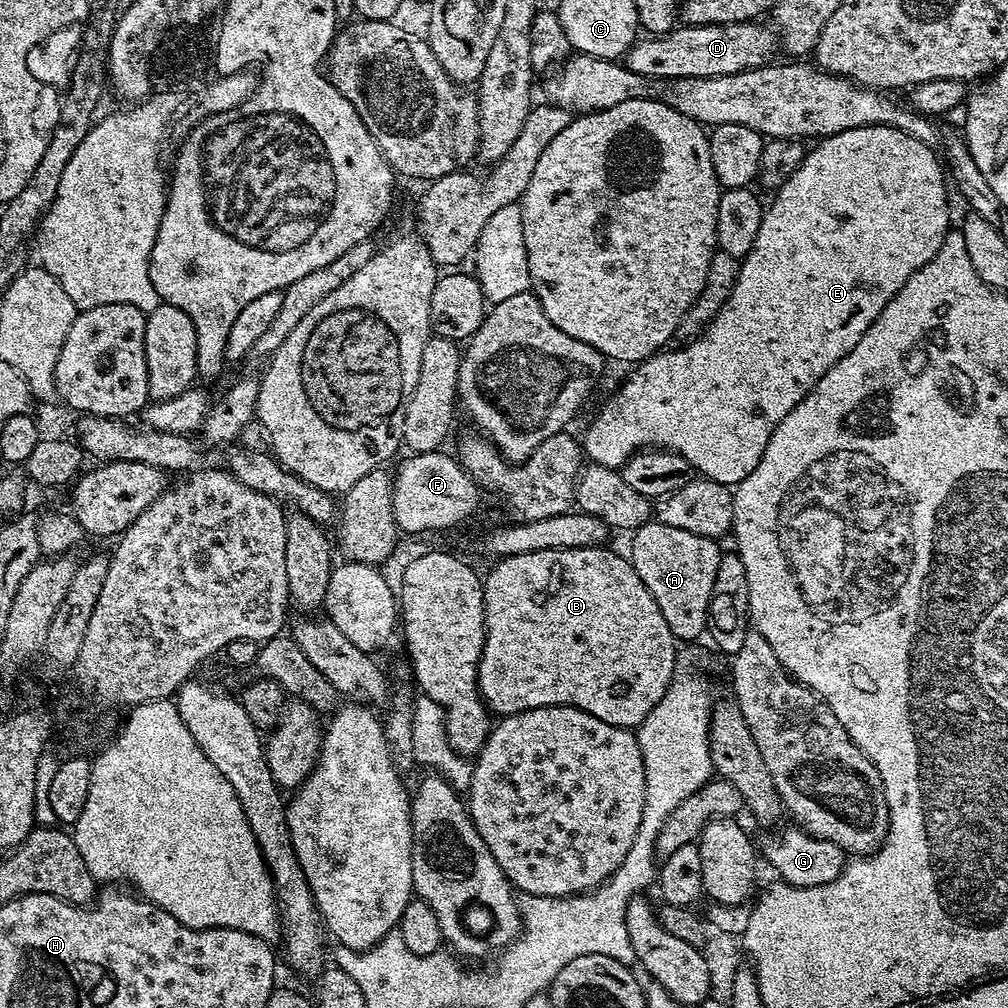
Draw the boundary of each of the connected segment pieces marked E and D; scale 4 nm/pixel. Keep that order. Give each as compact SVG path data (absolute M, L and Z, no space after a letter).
M882 124L866 125L864 128L842 130L840 133L834 133L832 136L823 137L819 143L820 145L818 145L813 152L811 150L805 155L804 160L796 169L794 169L788 180L779 188L775 189L773 196L776 197L773 198L772 205L769 203L767 207L765 207L762 226L758 226L758 238L754 238L754 246L750 250L750 254L740 261L740 269L738 270L738 278L734 282L734 290L730 290L730 298L726 298L726 306L722 306L722 310L716 315L715 320L708 323L708 329L706 329L700 336L695 336L691 342L685 343L683 346L676 346L680 348L669 347L667 350L661 350L657 352L656 355L648 357L648 359L643 361L643 363L641 363L635 370L629 371L632 373L625 378L624 385L622 385L621 388L601 406L600 413L593 418L592 425L585 430L584 436L582 435L582 452L591 463L601 464L607 468L619 470L623 468L624 464L637 452L637 450L662 448L670 452L679 452L681 456L686 458L686 462L690 462L690 466L693 470L699 473L701 477L729 486L740 484L742 478L746 478L746 474L750 474L750 470L754 470L754 466L758 466L758 462L762 462L762 454L766 454L766 442L770 442L770 434L774 434L776 424L782 422L782 418L786 418L786 414L790 414L790 410L798 402L802 402L802 398L806 398L806 394L810 394L812 387L820 381L822 374L826 374L826 370L830 370L830 366L834 366L846 354L850 354L850 350L854 350L854 346L858 346L862 334L866 334L866 330L872 325L874 318L878 318L878 314L882 314L886 302L890 302L890 298L894 298L894 294L898 294L898 290L902 290L902 286L906 286L908 279L910 279L915 272L920 272L922 266L926 266L926 262L930 262L934 258L934 254L938 254L938 250L942 246L942 242L950 230L950 224L948 224L949 185L946 183L946 172L942 167L941 157L937 155L933 149L928 148L922 142L917 140L917 138L904 133L902 130L894 129Z
M738 22L737 24L684 24L672 29L661 36L641 35L628 47L622 62L634 74L647 76L649 80L677 80L678 78L714 78L715 76L729 76L746 70L763 68L778 52L778 36L771 27L764 22Z

